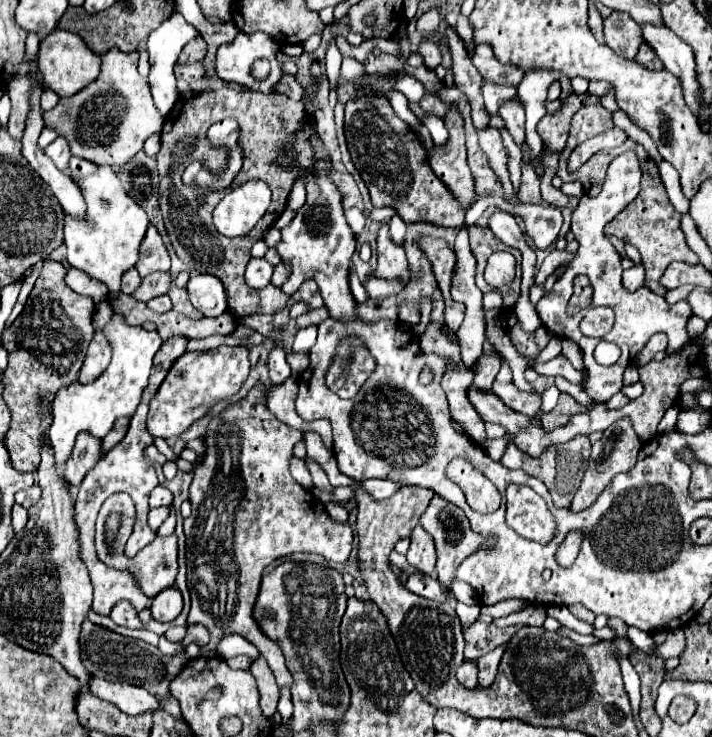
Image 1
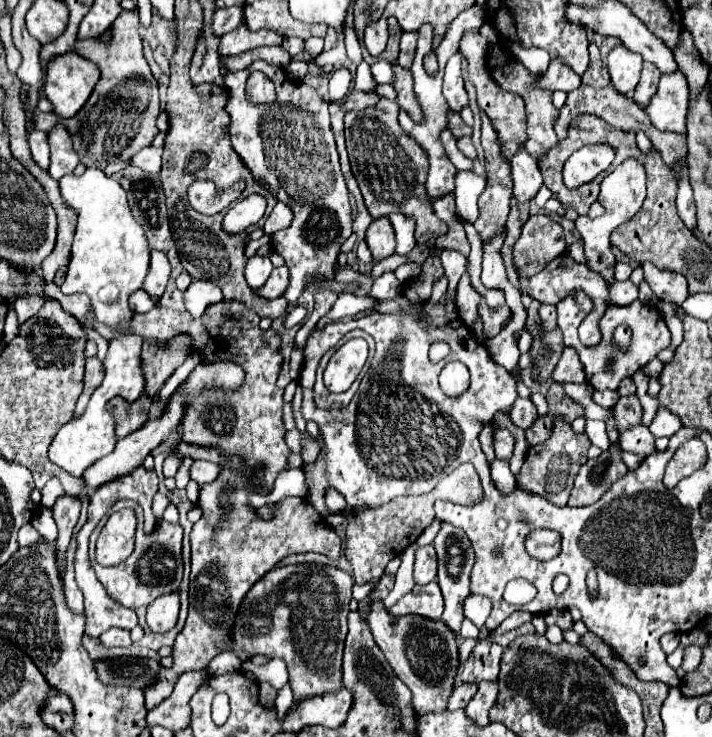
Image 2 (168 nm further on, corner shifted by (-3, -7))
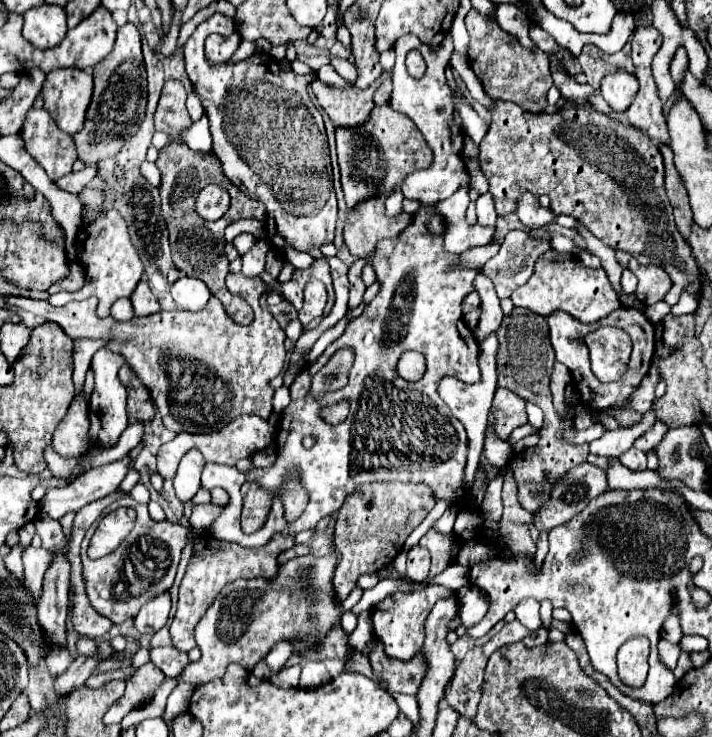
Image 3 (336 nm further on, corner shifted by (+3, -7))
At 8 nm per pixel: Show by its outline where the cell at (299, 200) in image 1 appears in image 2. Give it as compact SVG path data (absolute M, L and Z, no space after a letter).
M278 202L278 204L274 206L270 218L266 220L264 232L266 232L266 234L274 234L274 232L278 232L278 230L286 230L286 228L290 228L292 220L294 220L292 208L290 208L288 204L284 204L284 202Z

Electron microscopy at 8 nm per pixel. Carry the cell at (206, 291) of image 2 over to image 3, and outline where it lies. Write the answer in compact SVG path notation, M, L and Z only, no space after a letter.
M180 276L172 284L170 294L180 310L190 310L190 312L202 310L210 298L208 286L202 280L190 278L190 276Z

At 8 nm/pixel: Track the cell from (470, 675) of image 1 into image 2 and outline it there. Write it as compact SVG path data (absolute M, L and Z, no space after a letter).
M470 682L456 686L452 692L452 696L450 696L447 709L450 711L465 709L476 691L476 684L470 684Z

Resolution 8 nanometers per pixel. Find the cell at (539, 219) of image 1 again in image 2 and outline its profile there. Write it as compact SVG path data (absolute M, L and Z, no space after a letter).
M530 216L528 222L522 226L520 238L514 244L514 260L520 278L538 274L550 260L554 260L564 250L564 228L550 216Z

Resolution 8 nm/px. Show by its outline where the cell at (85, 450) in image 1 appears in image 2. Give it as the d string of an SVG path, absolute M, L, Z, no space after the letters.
M60 496L56 500L56 504L52 506L52 516L58 524L58 538L56 538L56 554L58 554L58 566L60 566L60 572L64 574L64 566L62 566L62 560L64 560L64 552L66 552L66 546L70 544L70 538L72 538L72 530L78 522L78 516L80 516L80 508L82 508L82 500L74 498L74 496Z

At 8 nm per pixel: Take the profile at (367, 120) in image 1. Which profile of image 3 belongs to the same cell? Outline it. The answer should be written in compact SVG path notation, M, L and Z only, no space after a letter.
M388 104L374 108L370 120L364 126L338 128L336 150L340 164L340 182L348 208L354 208L358 202L376 194L386 196L394 188L400 188L402 180L410 172L428 168L432 162L432 150L424 142L414 122L402 112L392 110Z

